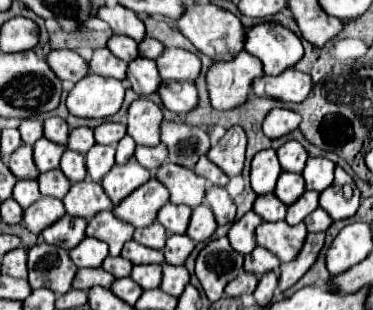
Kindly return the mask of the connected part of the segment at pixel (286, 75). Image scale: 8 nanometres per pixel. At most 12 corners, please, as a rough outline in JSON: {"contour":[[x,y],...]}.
{"contour":[[297,69],[253,83],[257,97],[303,103],[313,79]]}

